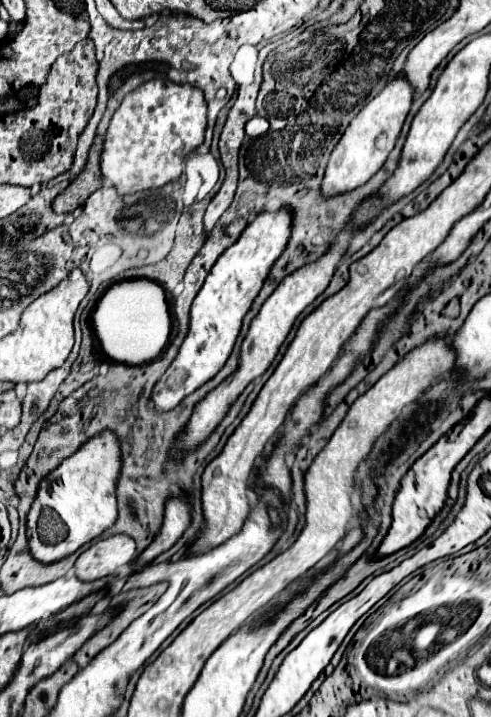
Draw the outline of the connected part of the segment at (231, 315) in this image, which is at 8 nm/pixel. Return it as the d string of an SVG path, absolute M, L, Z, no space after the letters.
M280 209L278 213L260 213L244 229L240 239L220 255L192 303L190 331L178 351L178 357L152 389L150 401L156 413L168 413L174 409L186 395L202 387L224 367L238 337L238 321L244 319L272 263L284 251L290 239L290 225L292 217L288 209Z

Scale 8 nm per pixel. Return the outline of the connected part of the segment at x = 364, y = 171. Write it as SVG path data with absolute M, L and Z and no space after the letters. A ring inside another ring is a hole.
M398 77L396 81L388 83L348 125L342 139L334 147L330 161L324 171L324 179L320 185L320 193L324 199L338 197L344 193L350 193L364 185L386 161L388 153L392 151L400 129L404 125L404 119L412 105L412 89L404 77Z

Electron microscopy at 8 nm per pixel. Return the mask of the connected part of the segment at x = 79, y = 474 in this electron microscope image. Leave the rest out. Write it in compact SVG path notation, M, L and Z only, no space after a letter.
M104 431L94 439L86 441L72 457L64 459L58 469L54 469L38 487L38 495L30 509L30 515L58 515L54 517L56 543L46 545L36 527L28 527L28 545L34 561L50 565L78 551L82 545L96 539L104 529L108 529L118 515L116 509L116 479L120 473L120 449L116 435Z

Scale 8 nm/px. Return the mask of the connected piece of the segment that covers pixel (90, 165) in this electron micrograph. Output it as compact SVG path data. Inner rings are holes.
M98 135L90 147L88 161L80 175L70 181L70 185L54 199L54 213L70 213L76 207L80 207L102 183L100 173L100 151L102 151L102 137Z

